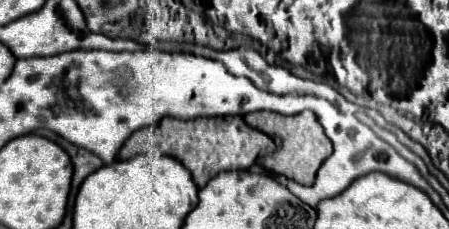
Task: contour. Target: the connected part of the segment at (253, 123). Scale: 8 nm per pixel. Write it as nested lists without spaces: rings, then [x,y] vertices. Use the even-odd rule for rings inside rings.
[[[256,111],[256,113],[244,115],[244,119],[250,127],[260,129],[274,139],[282,139],[280,149],[276,153],[272,153],[268,159],[268,171],[272,171],[272,173],[284,175],[302,185],[312,185],[318,167],[332,155],[332,141],[326,137],[322,125],[318,123],[318,119],[312,111],[302,111],[292,117],[284,117],[284,115],[272,113],[272,111]]]

